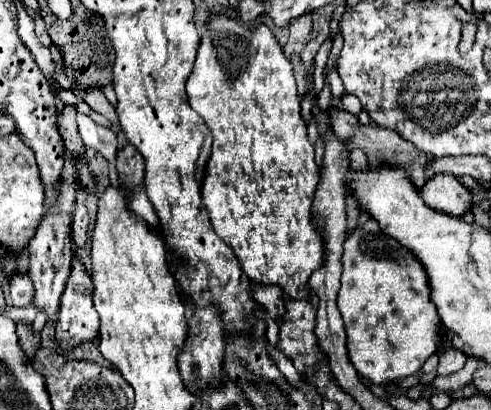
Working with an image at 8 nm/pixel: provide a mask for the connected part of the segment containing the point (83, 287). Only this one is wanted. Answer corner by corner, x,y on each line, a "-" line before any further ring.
75,258
65,292
61,296
61,310
57,322
57,342
63,350
93,342
99,336
99,316
93,308
93,284
87,270

